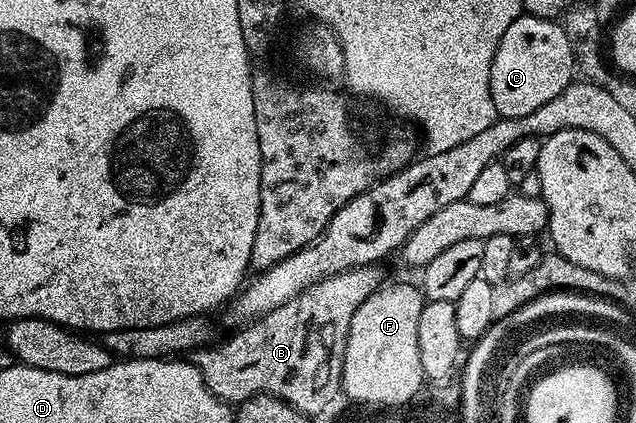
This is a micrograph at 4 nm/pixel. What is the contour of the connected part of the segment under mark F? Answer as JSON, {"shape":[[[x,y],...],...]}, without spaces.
{"shape":[[[383,284],[381,288],[368,295],[367,299],[359,304],[358,309],[351,318],[354,320],[354,329],[350,332],[348,341],[347,357],[347,385],[346,390],[354,393],[355,399],[365,399],[366,401],[402,401],[403,395],[409,395],[414,385],[422,385],[418,382],[420,372],[420,347],[416,339],[416,326],[420,323],[420,311],[424,304],[424,294],[417,284],[414,285],[389,285]]]}

